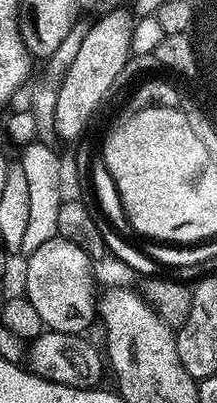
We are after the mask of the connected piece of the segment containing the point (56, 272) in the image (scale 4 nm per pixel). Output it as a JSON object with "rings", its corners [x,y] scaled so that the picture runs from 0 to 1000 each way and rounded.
{"rings":[[[244,591],[171,623],[120,635],[124,722],[120,742],[189,787],[203,814],[355,831],[396,824],[396,811],[447,792],[447,722],[438,682],[419,675],[429,648],[369,613],[313,593]]]}

